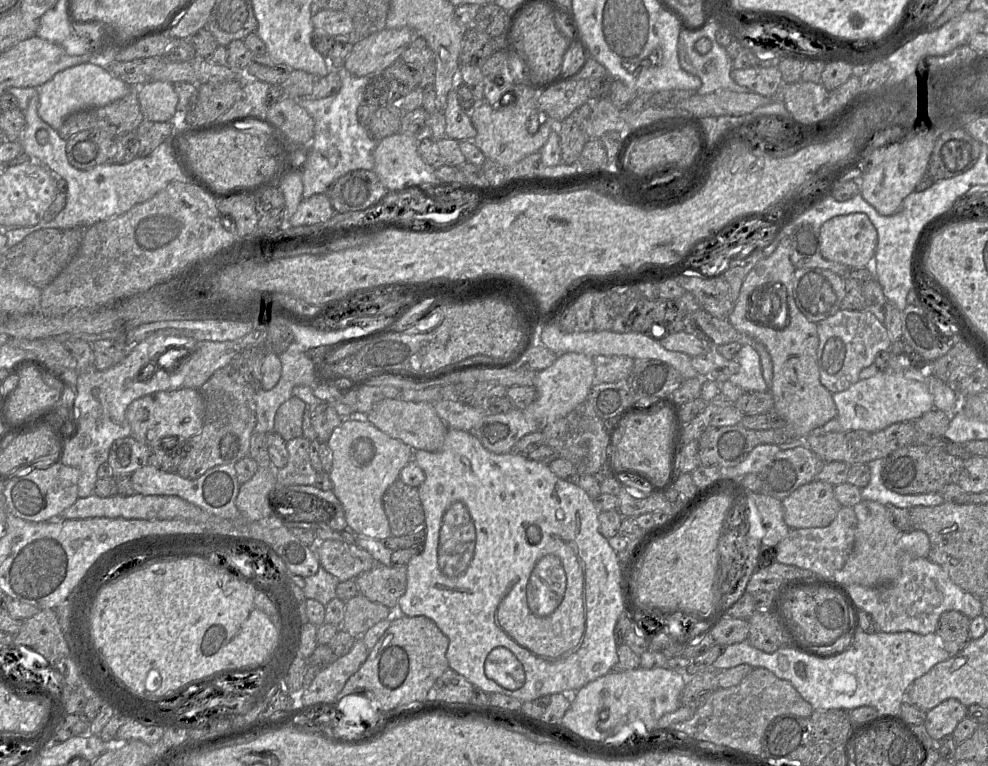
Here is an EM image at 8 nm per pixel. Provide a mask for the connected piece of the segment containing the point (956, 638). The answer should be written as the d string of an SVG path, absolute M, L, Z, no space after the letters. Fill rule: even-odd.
M949 610L940 615L935 633L949 658L970 642L970 623L971 619L959 611Z

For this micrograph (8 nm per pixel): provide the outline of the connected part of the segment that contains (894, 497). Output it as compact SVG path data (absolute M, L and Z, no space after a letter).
M878 458L867 463L871 479L861 489L862 500L870 500L885 506L913 508L915 506L936 506L945 502L940 493L901 494L893 492L885 485L885 458Z

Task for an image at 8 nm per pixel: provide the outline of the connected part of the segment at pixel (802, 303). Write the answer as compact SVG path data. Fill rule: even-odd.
M795 268L793 297L804 316L818 323L841 309L845 297L845 279L821 268Z

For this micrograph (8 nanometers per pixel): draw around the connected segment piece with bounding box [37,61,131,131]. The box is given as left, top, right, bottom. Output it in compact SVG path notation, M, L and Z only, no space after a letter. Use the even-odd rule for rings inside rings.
M89 61L56 73L49 81L38 87L38 115L58 131L65 119L76 112L105 106L126 96L131 86L115 77L102 61Z

